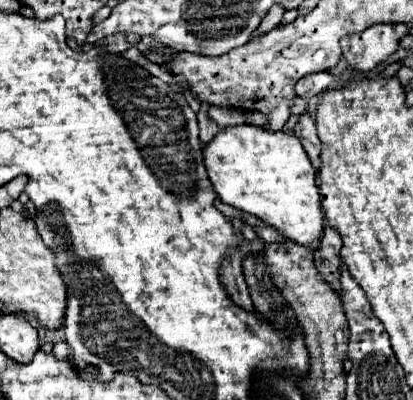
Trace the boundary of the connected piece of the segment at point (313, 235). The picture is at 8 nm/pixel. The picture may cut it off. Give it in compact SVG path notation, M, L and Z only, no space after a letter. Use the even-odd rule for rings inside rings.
M232 125L220 129L210 143L202 147L204 155L204 167L208 171L208 179L218 193L218 197L254 217L260 217L264 223L280 229L288 239L310 247L318 245L318 237L322 235L322 209L320 209L320 195L318 195L318 185L316 185L316 175L314 167L302 149L298 137L290 131L268 131L264 127L256 125Z

